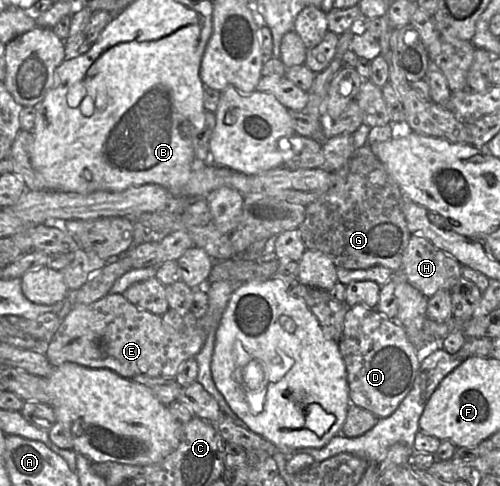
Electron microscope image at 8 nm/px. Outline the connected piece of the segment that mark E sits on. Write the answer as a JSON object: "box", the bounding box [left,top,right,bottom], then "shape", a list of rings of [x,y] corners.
{"box":[45,280,245,379],"shape":[[[222,280],[208,283],[208,309],[205,315],[197,320],[198,326],[194,330],[174,331],[166,325],[162,316],[139,309],[124,297],[123,294],[109,292],[99,300],[88,305],[75,305],[60,321],[60,325],[51,338],[45,356],[53,367],[71,362],[93,369],[110,369],[119,376],[132,379],[136,375],[144,374],[151,377],[173,377],[177,375],[182,365],[189,359],[196,357],[202,349],[206,336],[211,329],[217,329],[231,294],[245,282],[239,280]]]}

